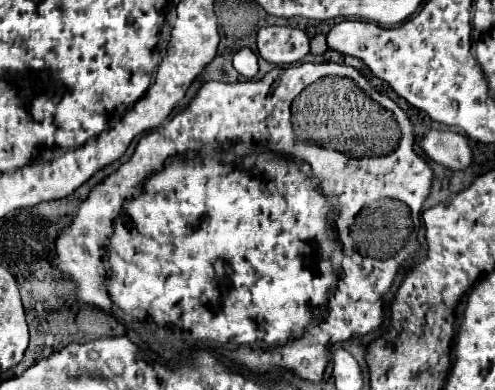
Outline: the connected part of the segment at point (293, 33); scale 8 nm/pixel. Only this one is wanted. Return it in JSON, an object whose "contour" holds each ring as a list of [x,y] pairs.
{"contour":[[[268,26],[258,30],[258,54],[272,64],[300,62],[308,50],[308,36],[298,28]]]}

